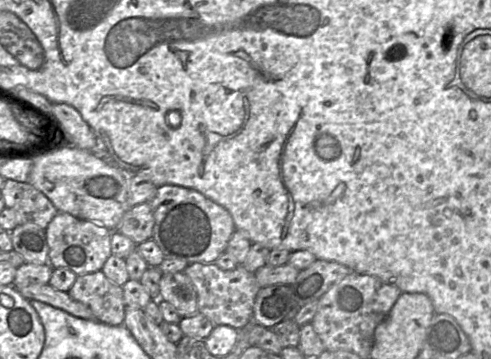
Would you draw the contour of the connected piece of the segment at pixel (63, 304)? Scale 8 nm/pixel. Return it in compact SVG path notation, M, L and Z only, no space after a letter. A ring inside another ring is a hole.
M34 284L16 289L28 301L37 300L78 318L95 320L89 307L72 299L68 292L56 290L49 284Z

